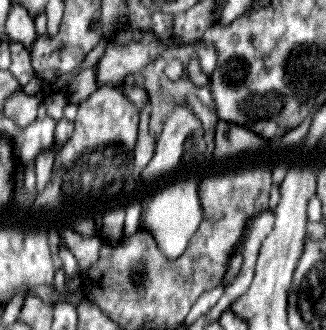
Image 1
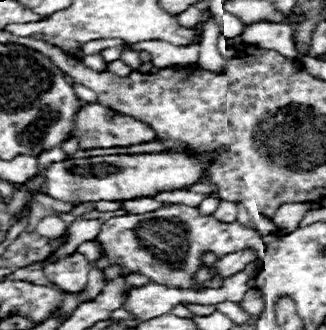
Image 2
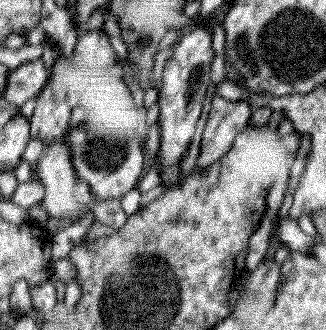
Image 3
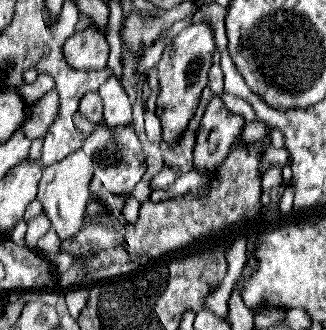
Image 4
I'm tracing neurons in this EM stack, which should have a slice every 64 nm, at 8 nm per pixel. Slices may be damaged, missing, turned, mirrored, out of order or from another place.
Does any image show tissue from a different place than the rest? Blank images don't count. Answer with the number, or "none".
none

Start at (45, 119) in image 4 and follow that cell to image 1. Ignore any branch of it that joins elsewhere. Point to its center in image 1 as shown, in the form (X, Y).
(0, 85)

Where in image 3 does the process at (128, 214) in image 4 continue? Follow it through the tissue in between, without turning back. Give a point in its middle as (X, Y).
(130, 205)

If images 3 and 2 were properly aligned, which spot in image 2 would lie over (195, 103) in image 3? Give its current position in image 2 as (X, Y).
(97, 164)

